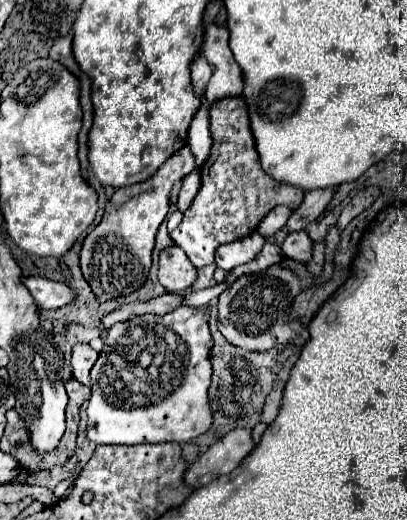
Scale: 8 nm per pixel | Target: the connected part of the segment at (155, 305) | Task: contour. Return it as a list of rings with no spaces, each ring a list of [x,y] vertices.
[[[163,294],[159,298],[153,298],[149,302],[137,302],[137,304],[129,304],[129,306],[121,306],[119,310],[107,314],[103,318],[105,328],[111,328],[115,322],[121,320],[129,320],[131,316],[141,316],[141,314],[167,314],[173,312],[177,306],[183,306],[185,294]]]

